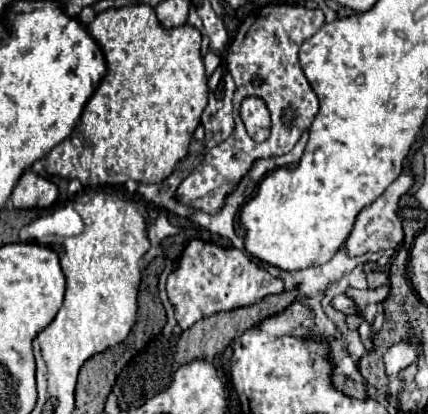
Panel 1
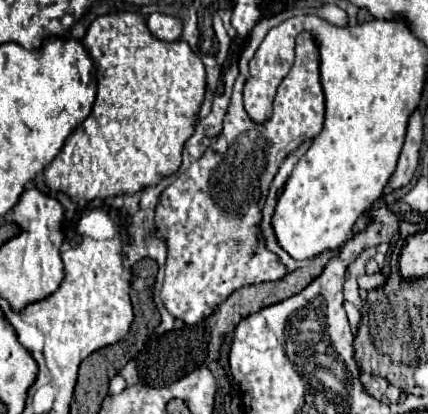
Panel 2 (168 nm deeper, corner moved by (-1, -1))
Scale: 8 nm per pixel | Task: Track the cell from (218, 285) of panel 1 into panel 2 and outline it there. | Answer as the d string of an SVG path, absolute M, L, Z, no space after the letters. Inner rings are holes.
M338 5L288 9L270 19L262 19L252 29L250 41L240 55L240 75L224 115L222 133L198 161L162 191L156 205L156 237L168 247L160 299L172 317L182 319L188 325L208 319L232 291L252 283L278 281L288 273L280 263L280 257L266 249L258 223L262 221L264 199L280 163L296 151L304 139L318 135L324 125L324 91L320 83L320 53L316 39L308 31L302 31L296 37L296 61L276 91L270 119L254 123L244 109L242 91L250 75L248 63L258 51L264 35L298 13L314 13L338 27L348 25L348 13Z

